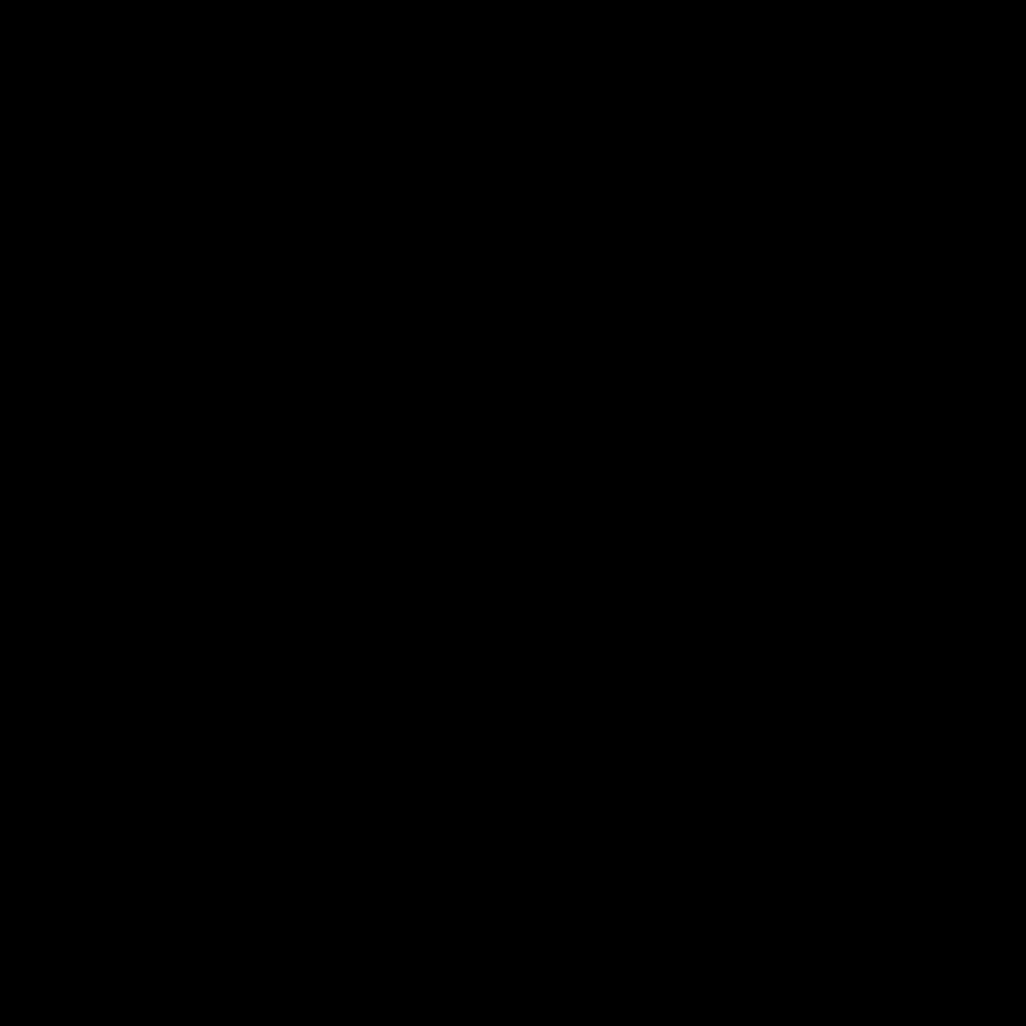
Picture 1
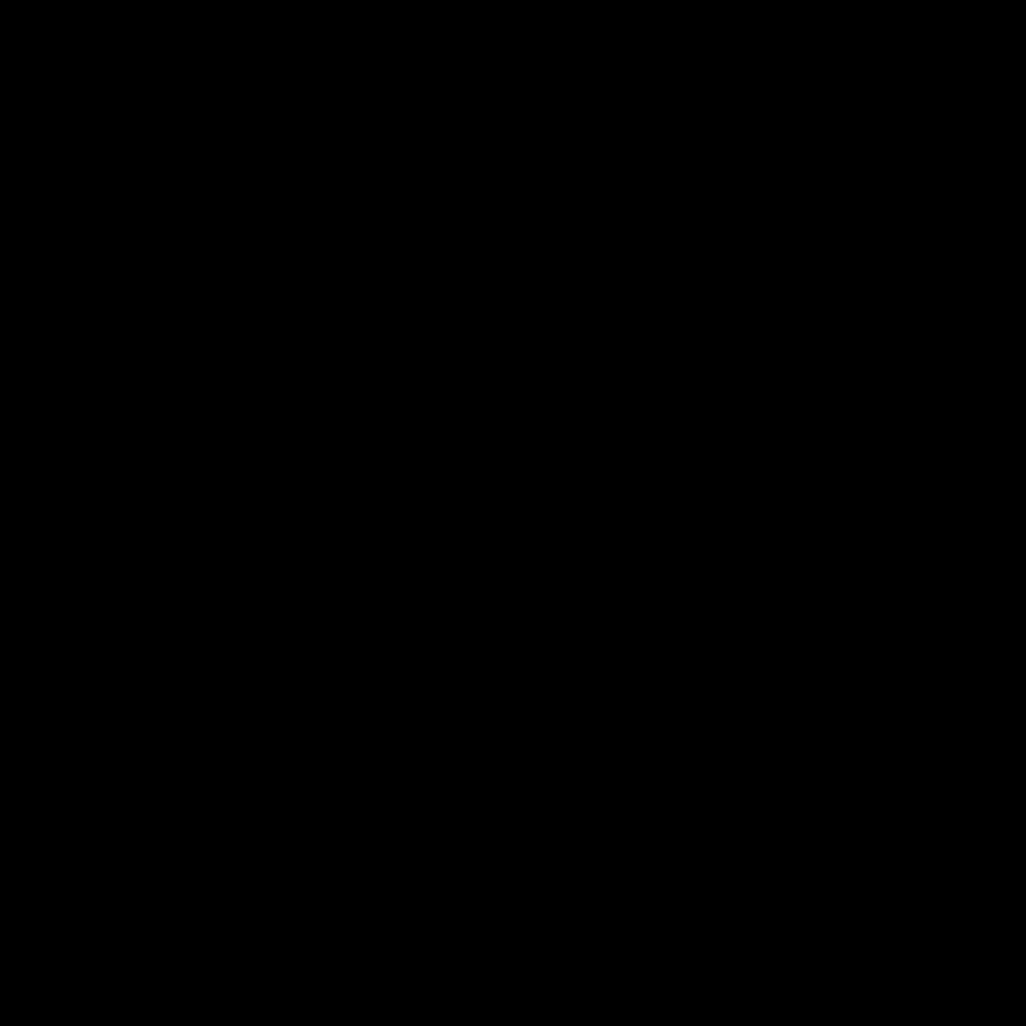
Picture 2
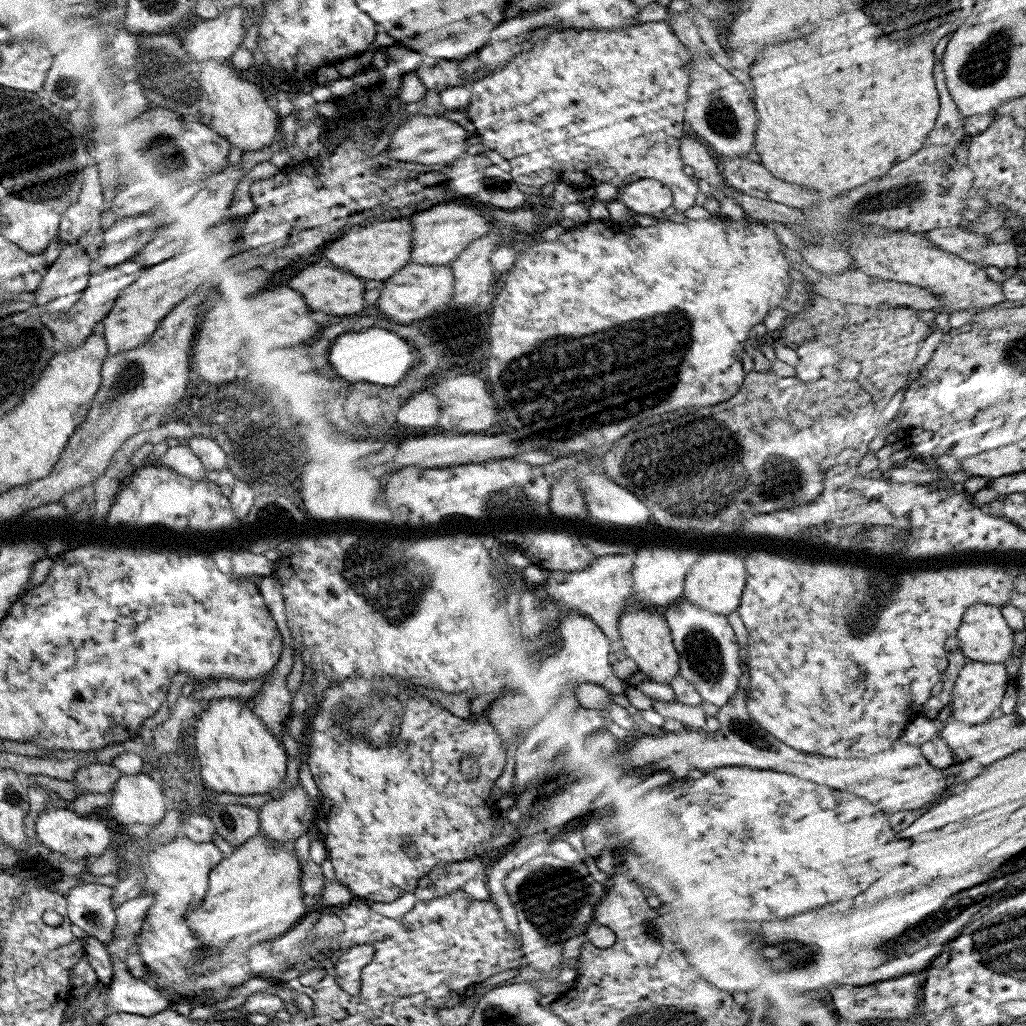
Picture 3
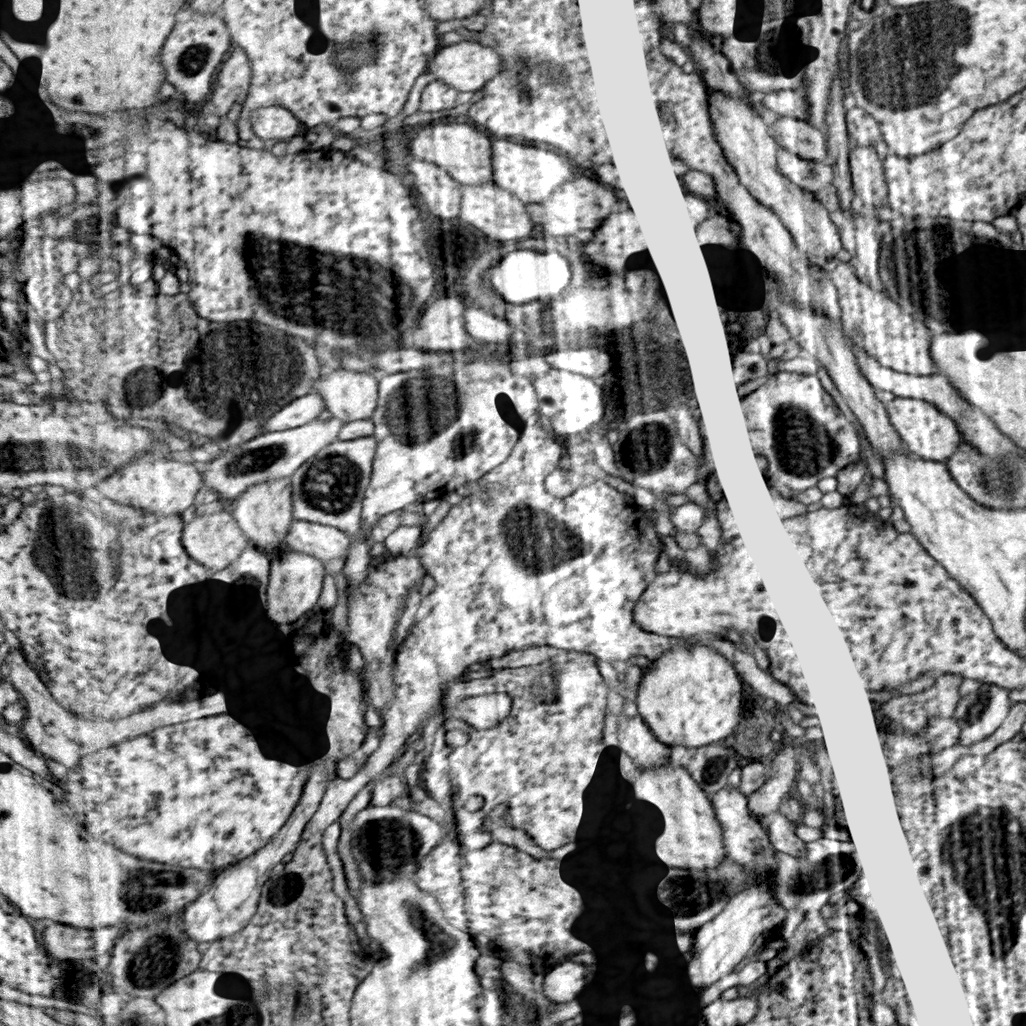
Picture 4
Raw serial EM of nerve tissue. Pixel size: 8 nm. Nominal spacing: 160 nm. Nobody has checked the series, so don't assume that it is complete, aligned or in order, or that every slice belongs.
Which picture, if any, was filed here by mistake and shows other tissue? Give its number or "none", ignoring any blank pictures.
none

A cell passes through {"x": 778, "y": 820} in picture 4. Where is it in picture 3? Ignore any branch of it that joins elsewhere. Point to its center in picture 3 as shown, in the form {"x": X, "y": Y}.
{"x": 129, "y": 917}

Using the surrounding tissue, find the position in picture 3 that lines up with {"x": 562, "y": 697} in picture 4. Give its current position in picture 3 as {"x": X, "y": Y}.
{"x": 374, "y": 742}

